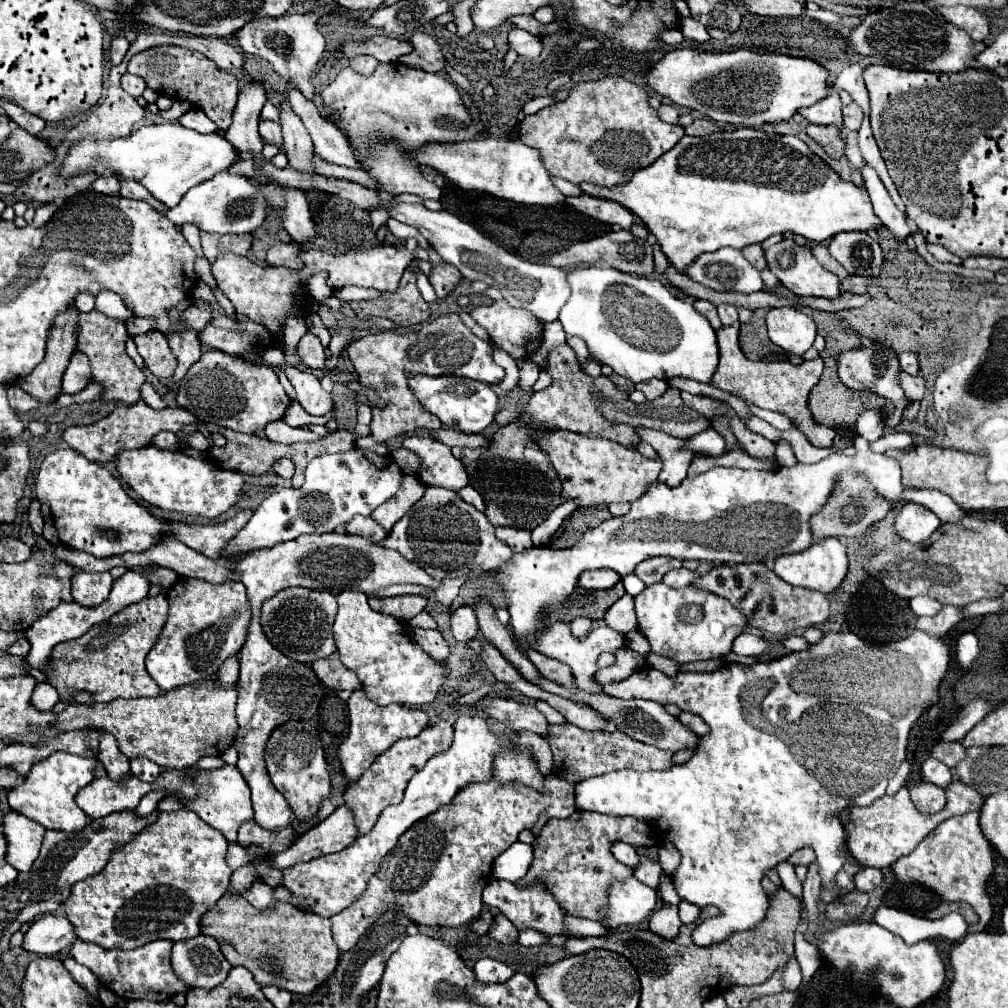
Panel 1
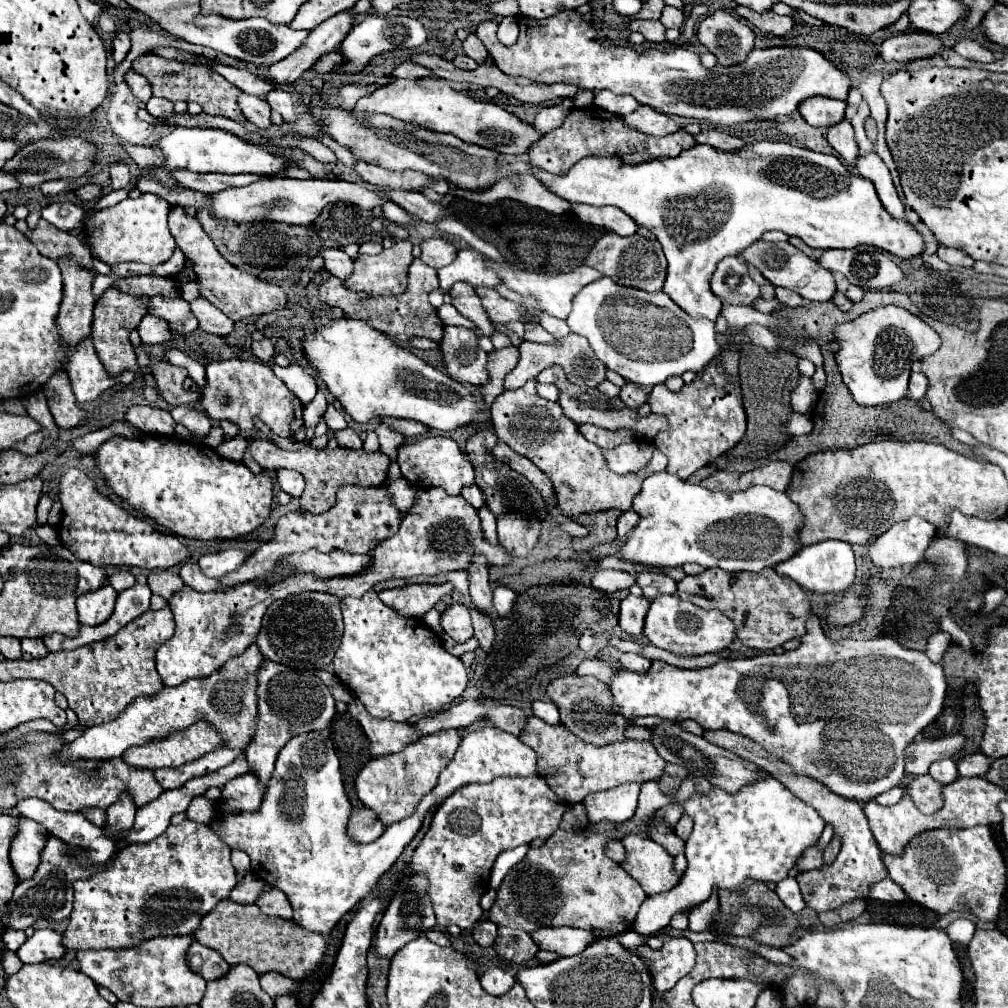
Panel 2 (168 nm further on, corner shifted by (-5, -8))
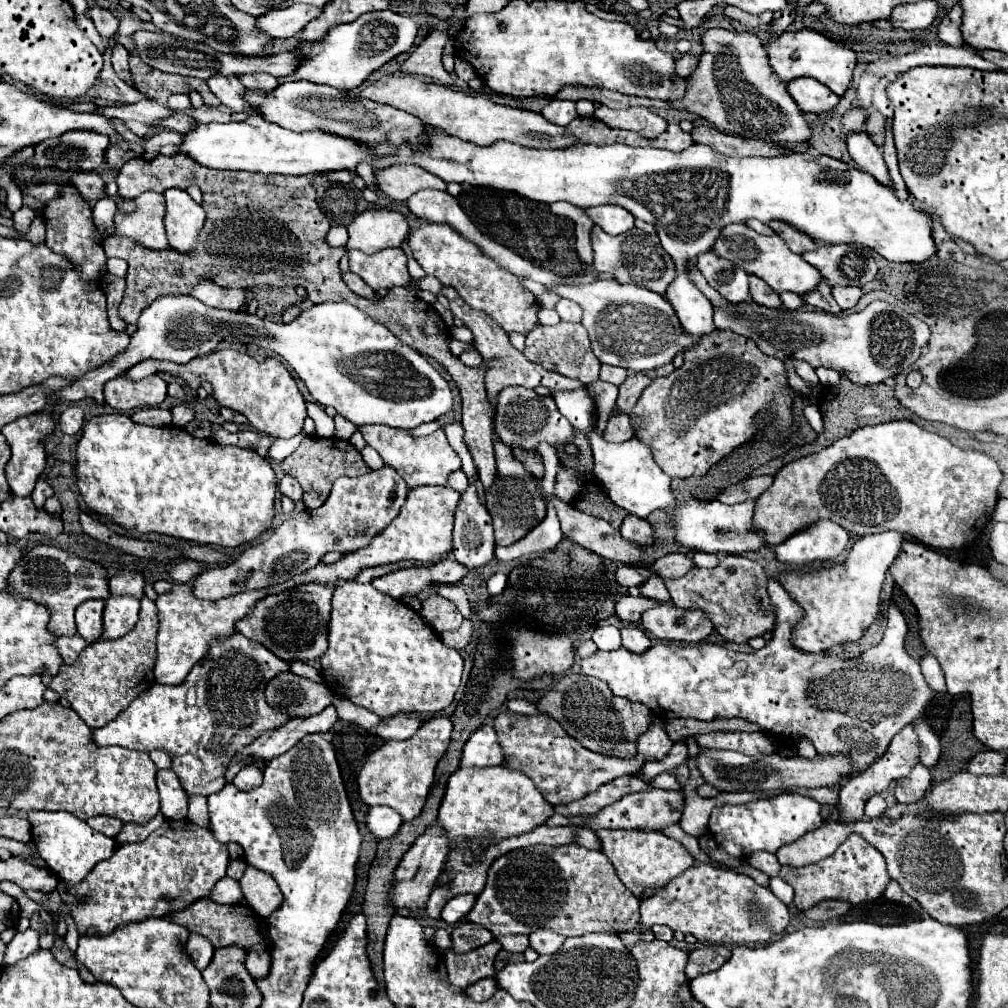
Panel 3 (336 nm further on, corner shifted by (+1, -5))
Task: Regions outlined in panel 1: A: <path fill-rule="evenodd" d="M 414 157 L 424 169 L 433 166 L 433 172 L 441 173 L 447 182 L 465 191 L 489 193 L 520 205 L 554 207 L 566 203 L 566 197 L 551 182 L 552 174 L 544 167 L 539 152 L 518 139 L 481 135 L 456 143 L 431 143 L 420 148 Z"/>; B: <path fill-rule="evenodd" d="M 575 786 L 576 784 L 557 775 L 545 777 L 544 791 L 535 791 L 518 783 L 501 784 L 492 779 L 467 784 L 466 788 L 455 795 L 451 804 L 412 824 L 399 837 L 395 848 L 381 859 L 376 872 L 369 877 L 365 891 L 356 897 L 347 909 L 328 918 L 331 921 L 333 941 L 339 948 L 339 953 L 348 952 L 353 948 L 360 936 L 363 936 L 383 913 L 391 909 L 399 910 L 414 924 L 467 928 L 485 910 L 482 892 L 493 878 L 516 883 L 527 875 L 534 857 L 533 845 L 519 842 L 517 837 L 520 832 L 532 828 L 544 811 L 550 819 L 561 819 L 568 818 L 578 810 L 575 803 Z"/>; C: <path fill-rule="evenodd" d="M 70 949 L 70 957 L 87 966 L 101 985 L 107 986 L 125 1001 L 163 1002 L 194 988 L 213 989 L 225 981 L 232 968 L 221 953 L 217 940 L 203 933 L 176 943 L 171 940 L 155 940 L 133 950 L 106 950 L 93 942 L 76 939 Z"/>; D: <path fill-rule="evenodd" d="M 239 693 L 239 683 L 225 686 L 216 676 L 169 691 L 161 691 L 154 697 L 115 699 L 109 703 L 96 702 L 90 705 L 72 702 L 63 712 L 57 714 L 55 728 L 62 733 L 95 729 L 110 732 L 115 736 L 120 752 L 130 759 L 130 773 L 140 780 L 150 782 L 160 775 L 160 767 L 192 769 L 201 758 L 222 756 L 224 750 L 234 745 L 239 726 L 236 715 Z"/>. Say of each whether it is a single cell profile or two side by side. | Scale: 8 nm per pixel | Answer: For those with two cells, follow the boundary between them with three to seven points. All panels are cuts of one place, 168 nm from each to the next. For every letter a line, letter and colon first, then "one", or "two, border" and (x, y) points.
A: one
B: two, border (517, 841), (511, 843), (492, 861), (491, 875), (493, 877)
C: two, border (174, 943), (171, 946), (170, 964), (174, 975), (187, 989)
D: two, border (129, 758), (144, 756), (152, 760), (159, 767)

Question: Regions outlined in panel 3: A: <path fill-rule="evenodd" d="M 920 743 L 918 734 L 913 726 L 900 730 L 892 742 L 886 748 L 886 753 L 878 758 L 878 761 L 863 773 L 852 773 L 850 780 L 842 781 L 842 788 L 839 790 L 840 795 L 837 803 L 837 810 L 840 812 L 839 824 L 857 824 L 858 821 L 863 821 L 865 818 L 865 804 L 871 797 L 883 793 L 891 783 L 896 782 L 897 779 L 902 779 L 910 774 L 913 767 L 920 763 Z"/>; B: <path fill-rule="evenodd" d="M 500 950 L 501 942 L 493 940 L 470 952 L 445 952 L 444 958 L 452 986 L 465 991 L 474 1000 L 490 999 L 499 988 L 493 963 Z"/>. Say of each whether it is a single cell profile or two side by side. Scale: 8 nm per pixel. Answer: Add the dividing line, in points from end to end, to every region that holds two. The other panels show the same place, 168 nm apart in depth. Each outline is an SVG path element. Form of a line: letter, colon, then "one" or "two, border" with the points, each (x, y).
A: one
B: two, border (494, 976), (484, 976), (475, 980), (464, 990)

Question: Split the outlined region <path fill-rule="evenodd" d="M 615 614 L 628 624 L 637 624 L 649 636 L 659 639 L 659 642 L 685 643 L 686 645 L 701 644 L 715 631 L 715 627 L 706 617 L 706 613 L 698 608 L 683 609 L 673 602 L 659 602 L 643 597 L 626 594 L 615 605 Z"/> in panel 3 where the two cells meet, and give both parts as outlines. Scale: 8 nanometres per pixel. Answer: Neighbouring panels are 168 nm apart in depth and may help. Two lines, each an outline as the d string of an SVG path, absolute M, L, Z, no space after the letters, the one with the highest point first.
M626 594L616 602L615 614L628 624L639 625L642 613L658 604L659 601L643 597L642 594L638 596Z
M659 602L644 611L639 625L646 634L659 639L659 642L701 644L715 631L715 627L698 608L683 609L673 602Z

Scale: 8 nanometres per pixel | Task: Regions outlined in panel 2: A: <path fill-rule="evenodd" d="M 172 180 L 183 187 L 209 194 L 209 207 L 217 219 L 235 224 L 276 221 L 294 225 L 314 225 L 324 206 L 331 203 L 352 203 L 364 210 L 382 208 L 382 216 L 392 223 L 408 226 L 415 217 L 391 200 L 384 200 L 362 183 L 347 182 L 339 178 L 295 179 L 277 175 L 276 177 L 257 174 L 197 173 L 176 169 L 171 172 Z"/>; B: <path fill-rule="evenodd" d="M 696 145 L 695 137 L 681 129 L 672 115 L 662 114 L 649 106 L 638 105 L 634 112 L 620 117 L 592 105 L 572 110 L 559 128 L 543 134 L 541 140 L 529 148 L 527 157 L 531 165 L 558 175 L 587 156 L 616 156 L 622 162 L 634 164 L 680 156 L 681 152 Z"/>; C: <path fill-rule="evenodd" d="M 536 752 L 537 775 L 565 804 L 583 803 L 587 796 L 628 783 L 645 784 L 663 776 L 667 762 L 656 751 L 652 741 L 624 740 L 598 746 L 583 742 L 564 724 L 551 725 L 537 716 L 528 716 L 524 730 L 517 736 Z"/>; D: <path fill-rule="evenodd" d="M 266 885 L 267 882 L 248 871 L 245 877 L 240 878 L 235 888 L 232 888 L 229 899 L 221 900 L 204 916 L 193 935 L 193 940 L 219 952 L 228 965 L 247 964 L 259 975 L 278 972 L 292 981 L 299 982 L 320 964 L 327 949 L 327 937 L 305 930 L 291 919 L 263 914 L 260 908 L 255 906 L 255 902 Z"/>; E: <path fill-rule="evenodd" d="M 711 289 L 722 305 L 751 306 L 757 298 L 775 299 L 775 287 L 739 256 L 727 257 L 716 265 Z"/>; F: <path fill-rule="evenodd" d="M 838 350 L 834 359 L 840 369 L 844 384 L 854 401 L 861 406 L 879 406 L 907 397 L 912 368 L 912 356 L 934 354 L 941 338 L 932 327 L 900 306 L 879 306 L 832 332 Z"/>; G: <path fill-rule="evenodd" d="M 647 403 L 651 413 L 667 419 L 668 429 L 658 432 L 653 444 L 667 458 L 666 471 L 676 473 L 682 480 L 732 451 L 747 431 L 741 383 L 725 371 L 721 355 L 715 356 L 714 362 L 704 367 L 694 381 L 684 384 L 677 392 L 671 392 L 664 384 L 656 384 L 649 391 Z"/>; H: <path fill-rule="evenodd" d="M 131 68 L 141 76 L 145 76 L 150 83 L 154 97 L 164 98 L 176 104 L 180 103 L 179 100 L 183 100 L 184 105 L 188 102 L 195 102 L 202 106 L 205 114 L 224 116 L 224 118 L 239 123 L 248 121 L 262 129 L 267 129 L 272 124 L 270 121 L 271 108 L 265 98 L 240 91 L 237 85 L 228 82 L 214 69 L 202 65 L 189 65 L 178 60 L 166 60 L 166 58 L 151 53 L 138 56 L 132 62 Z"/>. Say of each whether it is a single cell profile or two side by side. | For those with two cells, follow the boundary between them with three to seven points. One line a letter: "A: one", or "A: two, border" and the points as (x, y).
A: two, border (264, 178), (240, 187), (228, 187), (215, 191), (209, 195)
B: two, border (621, 116), (630, 127), (648, 135), (663, 136), (680, 129)
C: one
D: two, border (228, 899), (241, 904), (254, 904)
E: two, border (747, 265), (749, 276), (759, 288), (759, 296)
F: one
G: one
H: two, border (242, 92), (237, 98), (237, 104), (246, 120)

